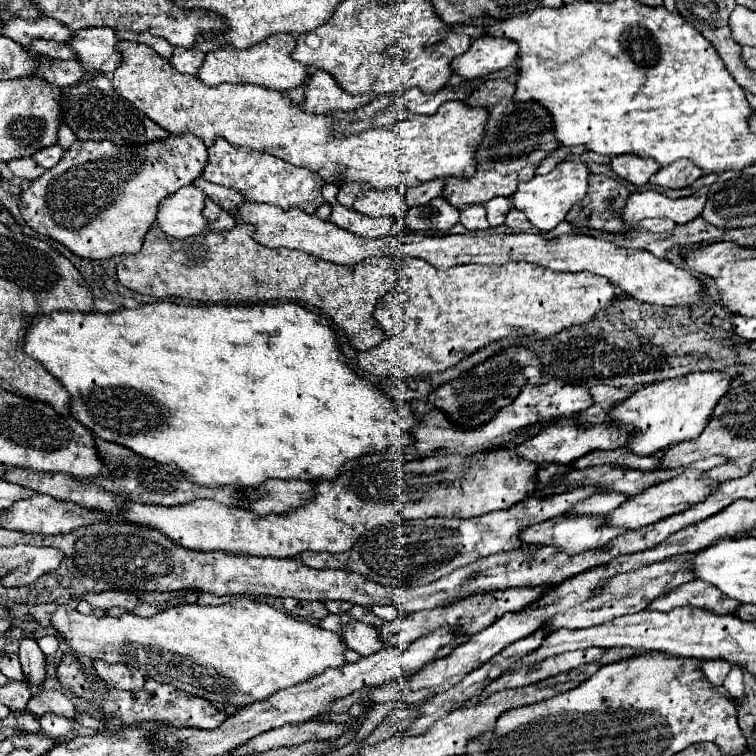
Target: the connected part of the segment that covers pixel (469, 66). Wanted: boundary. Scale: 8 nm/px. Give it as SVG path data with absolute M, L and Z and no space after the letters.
M483 35L473 41L467 53L451 61L451 69L453 75L463 77L465 81L475 81L509 67L515 59L517 59L517 45L513 41Z

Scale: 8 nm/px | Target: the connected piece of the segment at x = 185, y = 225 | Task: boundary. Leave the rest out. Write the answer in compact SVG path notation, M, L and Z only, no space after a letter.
M193 185L181 187L159 205L159 217L155 219L157 227L165 235L177 239L210 232L207 219L201 215L205 199L205 193Z

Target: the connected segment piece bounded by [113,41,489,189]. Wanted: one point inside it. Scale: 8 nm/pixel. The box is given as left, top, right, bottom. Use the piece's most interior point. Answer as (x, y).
(422, 147)

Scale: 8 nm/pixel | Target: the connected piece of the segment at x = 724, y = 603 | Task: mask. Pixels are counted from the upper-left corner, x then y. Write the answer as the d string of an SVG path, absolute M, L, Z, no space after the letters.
M699 579L685 583L683 587L677 587L675 591L657 597L653 603L649 603L647 609L655 609L655 611L671 611L675 607L683 607L683 605L693 605L693 607L701 607L701 609L709 609L713 613L733 613L741 603L735 603L733 599L727 599L727 595L723 595L721 591L715 591L715 587L711 587L709 583L699 583Z

